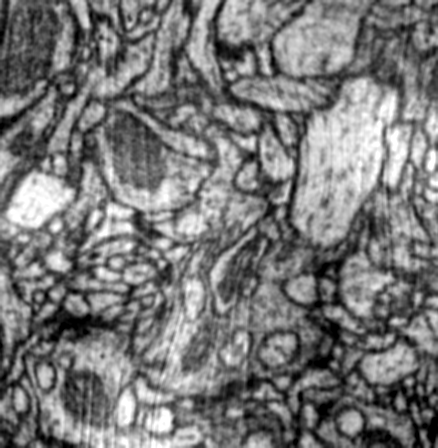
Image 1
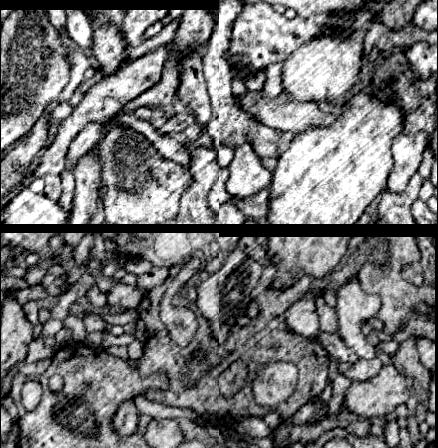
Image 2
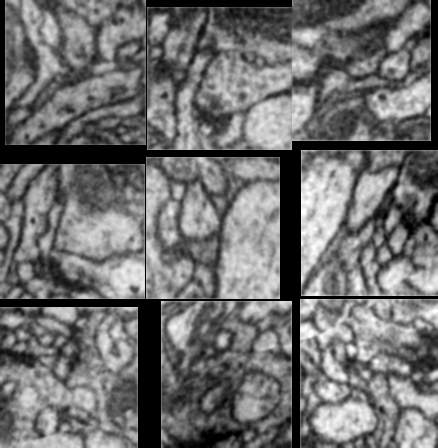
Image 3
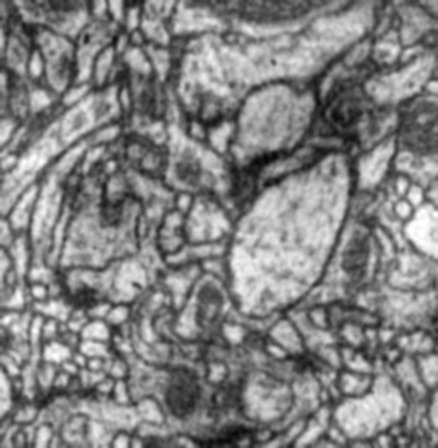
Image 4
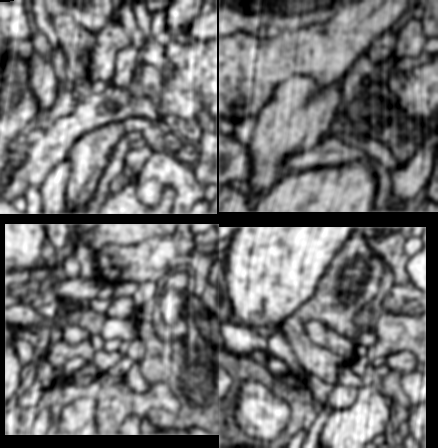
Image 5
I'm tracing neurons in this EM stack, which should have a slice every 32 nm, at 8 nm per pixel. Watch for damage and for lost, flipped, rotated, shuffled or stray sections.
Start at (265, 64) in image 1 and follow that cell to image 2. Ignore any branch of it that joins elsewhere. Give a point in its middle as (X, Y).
(271, 89)

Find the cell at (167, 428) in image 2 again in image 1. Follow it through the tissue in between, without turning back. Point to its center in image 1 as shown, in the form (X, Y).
(161, 422)

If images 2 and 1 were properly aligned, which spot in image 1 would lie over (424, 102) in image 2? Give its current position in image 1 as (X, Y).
(421, 86)

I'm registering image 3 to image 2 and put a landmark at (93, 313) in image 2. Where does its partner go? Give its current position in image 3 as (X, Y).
(26, 323)

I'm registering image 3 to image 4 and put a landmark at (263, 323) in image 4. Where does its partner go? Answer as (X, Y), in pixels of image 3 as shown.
(252, 332)

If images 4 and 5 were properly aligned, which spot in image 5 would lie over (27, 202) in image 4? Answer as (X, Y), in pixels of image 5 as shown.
(61, 173)

